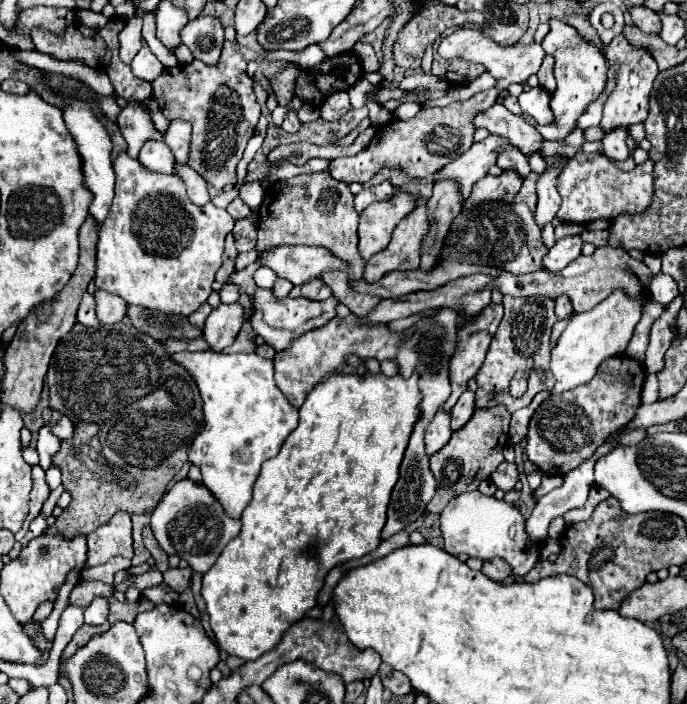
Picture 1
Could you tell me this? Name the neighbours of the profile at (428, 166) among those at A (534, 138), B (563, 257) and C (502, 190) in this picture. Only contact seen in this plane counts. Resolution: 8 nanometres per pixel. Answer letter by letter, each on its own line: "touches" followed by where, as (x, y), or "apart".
A: touches (478, 112)
B: apart
C: apart

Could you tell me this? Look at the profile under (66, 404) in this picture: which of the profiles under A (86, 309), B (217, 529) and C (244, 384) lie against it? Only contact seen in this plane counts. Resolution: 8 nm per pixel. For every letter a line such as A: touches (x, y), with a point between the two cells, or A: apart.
A: touches (87, 325)
B: touches (158, 501)
C: touches (200, 397)

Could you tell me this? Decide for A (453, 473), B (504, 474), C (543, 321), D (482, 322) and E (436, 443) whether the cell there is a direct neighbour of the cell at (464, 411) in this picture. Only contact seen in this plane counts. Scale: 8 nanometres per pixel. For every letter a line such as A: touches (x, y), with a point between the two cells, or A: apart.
A: touches (466, 422)
B: apart
C: touches (475, 400)
D: touches (458, 398)
E: touches (451, 420)

